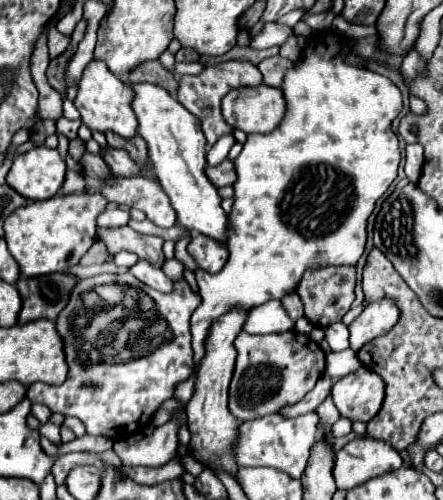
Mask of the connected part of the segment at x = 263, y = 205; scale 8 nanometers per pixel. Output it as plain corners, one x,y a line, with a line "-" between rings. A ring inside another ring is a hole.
332,31
316,33
306,41
302,51
306,55
294,69
286,73
282,83
282,93
286,99
286,113
282,123
266,135
248,135
242,153
236,157
234,167
238,179
234,181
234,205
228,215
226,247
230,257
222,271
216,275
195,272
202,303
192,313
192,351
194,351
194,373
190,379
178,383
174,389
174,399
182,403
182,409
172,411
172,419
154,429
150,437
138,443
116,441
114,451
122,465
146,465
160,467
168,463
178,449
178,429
186,425
186,403
194,393
194,379
198,375
198,363
204,355
204,341
210,333
214,319
220,319
226,311
242,309
248,311
270,299
282,299
296,291
302,275
306,271
316,271
328,265
356,265
364,253
366,245
366,221
374,211
376,201
396,179
400,149
398,137
390,129
392,119
400,113
402,95
400,89
386,77
372,73
368,69
350,67
344,63
348,49
338,43

